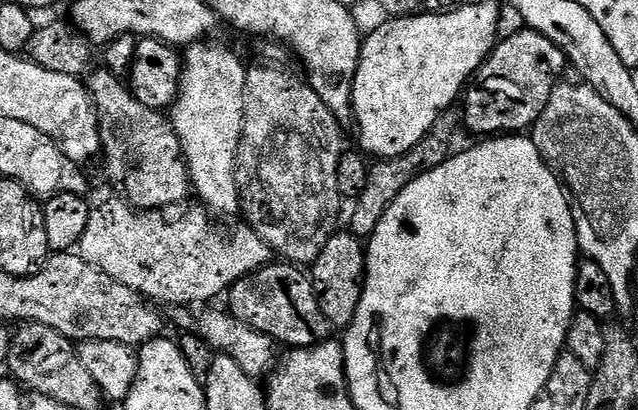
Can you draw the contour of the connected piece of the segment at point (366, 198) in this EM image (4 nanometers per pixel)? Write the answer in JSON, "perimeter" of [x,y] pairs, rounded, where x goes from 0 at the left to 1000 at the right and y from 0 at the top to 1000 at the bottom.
{"perimeter":[[[710,268],[697,271],[677,305],[677,315],[668,327],[652,356],[636,378],[629,378],[619,388],[600,388],[588,395],[577,422],[577,451],[571,451],[571,471],[553,488],[552,505],[555,517],[549,524],[549,546],[545,561],[550,573],[560,573],[563,583],[574,588],[585,573],[589,549],[596,549],[596,529],[602,529],[605,512],[627,480],[630,463],[654,432],[663,427],[666,417],[683,412],[696,390],[705,385],[708,361],[705,346],[712,339],[718,310],[721,320],[721,290],[712,283]]]}

